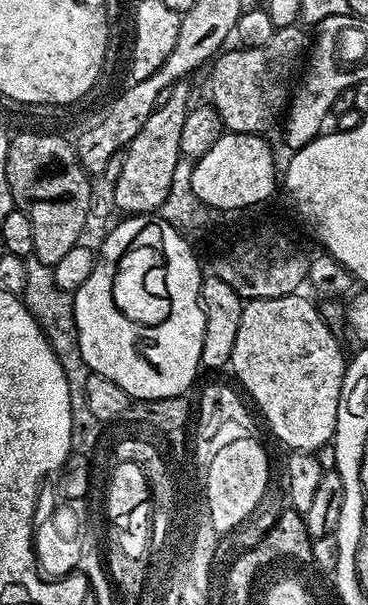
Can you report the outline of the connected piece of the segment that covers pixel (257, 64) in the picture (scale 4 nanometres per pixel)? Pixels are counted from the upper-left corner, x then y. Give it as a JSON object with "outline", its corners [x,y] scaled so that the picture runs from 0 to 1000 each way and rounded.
{"outline":[[[813,40],[766,45],[745,58],[734,58],[734,71],[712,78],[639,78],[622,88],[601,86],[573,102],[571,172],[592,183],[617,218],[717,223],[726,221],[726,213],[739,213],[747,207],[753,212],[788,165],[804,106],[813,104],[815,93],[821,101],[832,88],[832,68],[826,74],[826,55],[815,46]]]}

